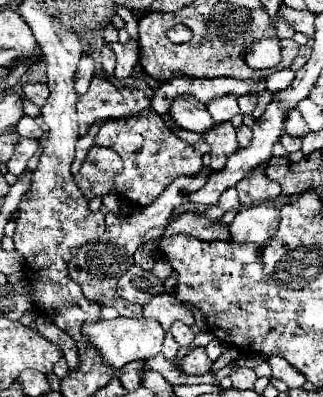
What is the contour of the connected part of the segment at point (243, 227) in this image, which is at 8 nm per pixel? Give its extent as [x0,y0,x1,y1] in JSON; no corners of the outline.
[230,207,280,245]

